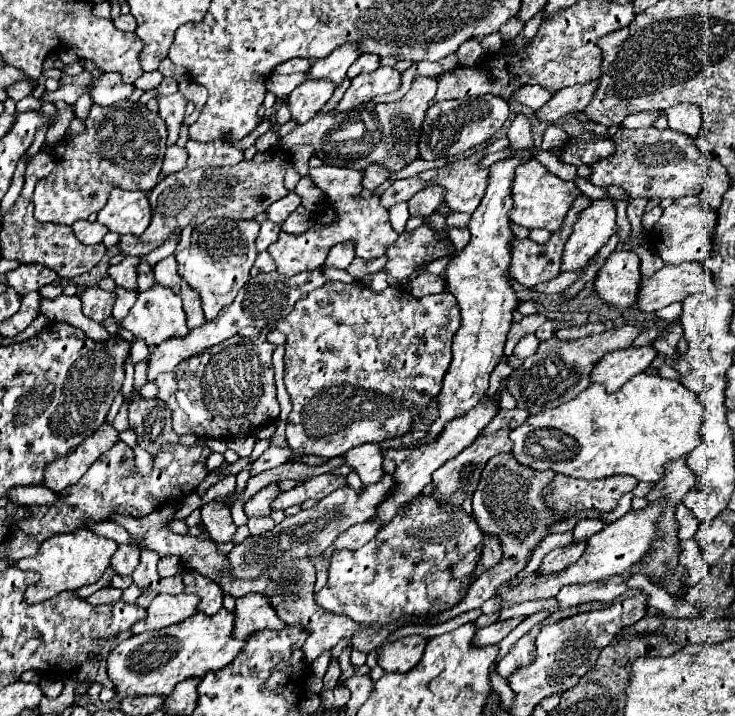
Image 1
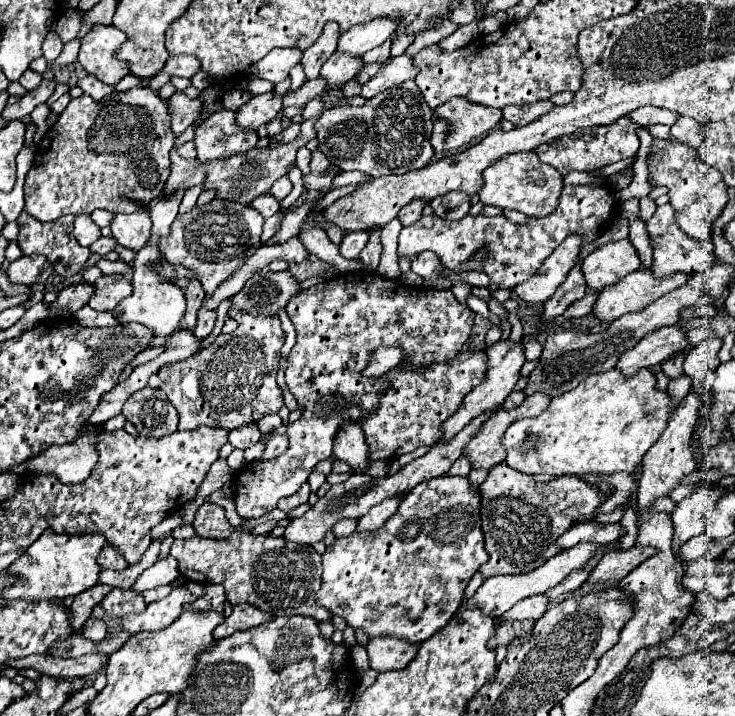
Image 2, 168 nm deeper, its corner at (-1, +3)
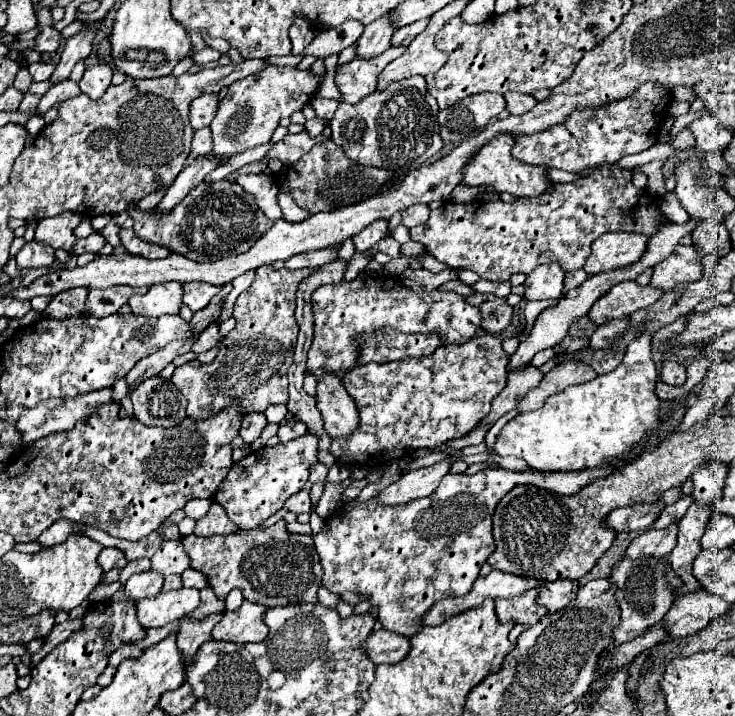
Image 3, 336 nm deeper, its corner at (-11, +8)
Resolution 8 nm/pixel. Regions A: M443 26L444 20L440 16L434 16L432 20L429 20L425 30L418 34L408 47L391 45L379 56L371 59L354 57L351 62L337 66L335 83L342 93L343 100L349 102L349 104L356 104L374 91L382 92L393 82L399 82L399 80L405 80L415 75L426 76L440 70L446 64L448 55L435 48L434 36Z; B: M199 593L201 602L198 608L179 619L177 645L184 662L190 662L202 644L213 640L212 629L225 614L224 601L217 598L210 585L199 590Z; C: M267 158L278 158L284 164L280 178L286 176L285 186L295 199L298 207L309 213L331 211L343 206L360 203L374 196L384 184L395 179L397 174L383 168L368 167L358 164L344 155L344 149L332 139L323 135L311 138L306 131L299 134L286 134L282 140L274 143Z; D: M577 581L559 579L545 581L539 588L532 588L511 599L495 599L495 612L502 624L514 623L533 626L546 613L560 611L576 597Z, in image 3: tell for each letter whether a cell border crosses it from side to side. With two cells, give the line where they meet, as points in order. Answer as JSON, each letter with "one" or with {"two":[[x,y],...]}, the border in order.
{"A":{"two":[[406,47],[403,53],[396,57],[377,76],[377,90]]},"B":{"two":[[224,611],[209,613],[199,619],[193,619],[188,616]]},"C":{"two":[[325,139],[317,142],[292,165],[284,168]]},"D":{"two":[[539,588],[536,601],[549,611]]}}

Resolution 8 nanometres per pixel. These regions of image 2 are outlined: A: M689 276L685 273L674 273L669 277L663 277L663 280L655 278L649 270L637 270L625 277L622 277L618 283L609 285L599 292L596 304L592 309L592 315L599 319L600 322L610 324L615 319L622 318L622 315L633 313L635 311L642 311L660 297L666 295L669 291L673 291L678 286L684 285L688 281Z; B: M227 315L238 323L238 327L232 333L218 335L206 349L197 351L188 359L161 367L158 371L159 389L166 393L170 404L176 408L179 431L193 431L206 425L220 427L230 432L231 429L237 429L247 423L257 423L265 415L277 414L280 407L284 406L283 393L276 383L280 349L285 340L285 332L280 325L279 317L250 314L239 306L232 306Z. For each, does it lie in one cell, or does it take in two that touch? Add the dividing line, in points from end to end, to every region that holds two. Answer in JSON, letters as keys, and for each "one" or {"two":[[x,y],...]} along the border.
{"A":"one","B":"one"}

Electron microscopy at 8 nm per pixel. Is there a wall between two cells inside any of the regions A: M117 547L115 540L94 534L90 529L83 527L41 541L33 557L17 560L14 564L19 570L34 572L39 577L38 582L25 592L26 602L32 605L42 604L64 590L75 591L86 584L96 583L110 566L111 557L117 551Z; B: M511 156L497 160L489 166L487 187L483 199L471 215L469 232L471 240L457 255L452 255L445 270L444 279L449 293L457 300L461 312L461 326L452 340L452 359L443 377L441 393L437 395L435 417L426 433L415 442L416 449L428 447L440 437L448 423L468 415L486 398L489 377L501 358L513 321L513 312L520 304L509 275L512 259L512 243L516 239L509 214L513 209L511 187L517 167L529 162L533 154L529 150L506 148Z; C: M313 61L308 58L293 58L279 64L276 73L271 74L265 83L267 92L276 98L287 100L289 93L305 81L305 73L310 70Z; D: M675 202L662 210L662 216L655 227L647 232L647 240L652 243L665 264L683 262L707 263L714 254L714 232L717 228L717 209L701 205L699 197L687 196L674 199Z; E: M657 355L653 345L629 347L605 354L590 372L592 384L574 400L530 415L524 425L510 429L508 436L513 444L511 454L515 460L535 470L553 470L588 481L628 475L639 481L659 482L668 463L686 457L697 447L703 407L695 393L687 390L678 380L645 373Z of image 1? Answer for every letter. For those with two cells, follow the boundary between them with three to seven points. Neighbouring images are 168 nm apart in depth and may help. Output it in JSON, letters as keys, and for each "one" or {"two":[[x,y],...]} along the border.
{"A":"one","B":"one","C":{"two":[[275,73],[290,74],[304,73]]},"D":"one","E":{"two":[[644,373],[641,372],[633,375],[613,393],[608,393],[599,383],[592,384]]}}

